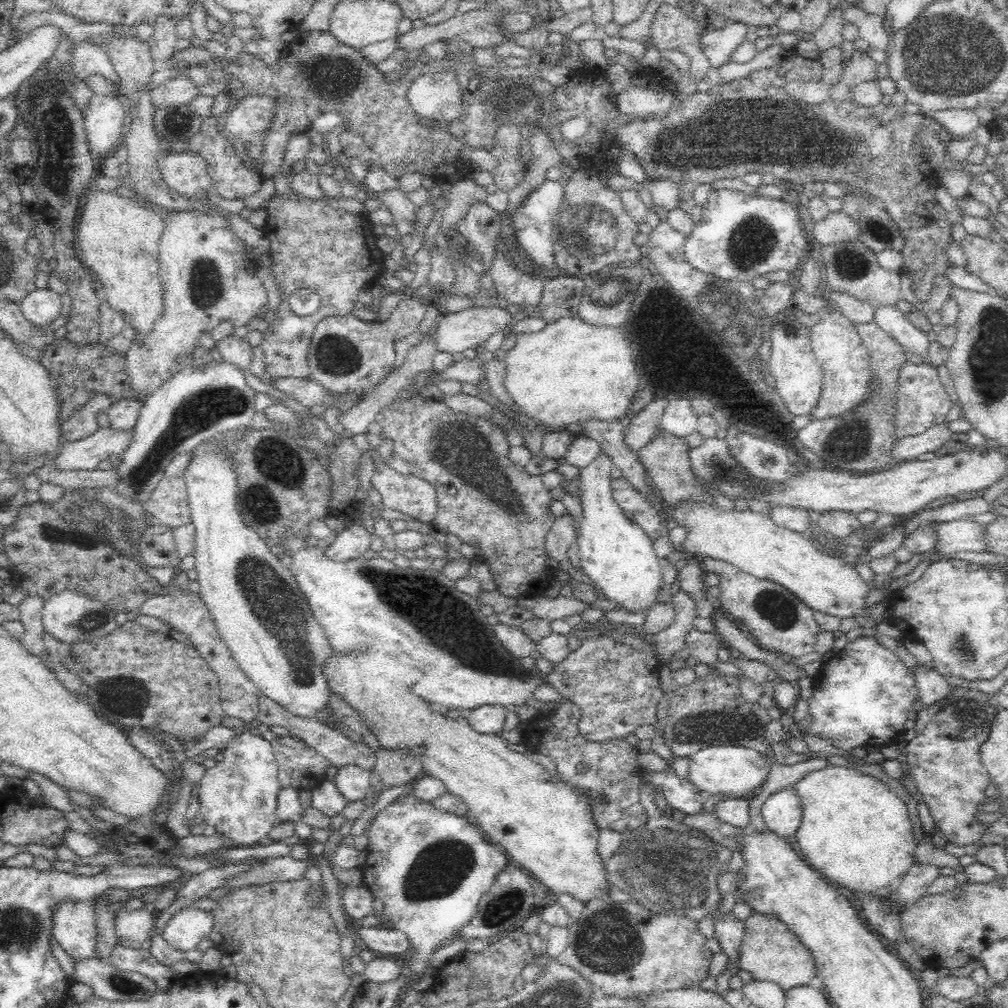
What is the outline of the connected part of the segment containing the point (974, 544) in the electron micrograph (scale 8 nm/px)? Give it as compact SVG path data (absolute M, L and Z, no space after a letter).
M975 518L939 523L939 539L935 548L938 553L991 552L987 541L987 526Z

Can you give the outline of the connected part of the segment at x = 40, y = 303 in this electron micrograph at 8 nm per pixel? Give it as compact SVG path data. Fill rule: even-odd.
M37 288L20 296L18 309L26 321L36 328L52 323L60 315L60 295L49 288Z

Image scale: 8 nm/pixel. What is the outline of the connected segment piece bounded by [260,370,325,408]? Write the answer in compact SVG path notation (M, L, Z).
M267 370L260 377L263 384L272 385L274 388L295 398L301 408L312 406L316 402L322 402L325 388L322 388L316 380L312 378L292 378L291 376L282 376L276 378L270 376Z

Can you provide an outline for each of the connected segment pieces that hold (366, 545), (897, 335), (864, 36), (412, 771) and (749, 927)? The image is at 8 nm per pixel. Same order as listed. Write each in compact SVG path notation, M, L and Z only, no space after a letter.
M359 522L348 524L344 530L337 532L332 543L325 549L325 553L336 560L360 558L370 548L372 537Z
M882 304L874 306L874 321L890 334L904 350L925 358L928 356L929 341L923 329L916 328L896 306Z
M858 4L844 11L844 19L858 26L858 38L864 40L869 49L886 50L891 32L886 27L884 20L877 15L866 13Z
M375 750L377 762L368 771L370 794L380 794L392 786L407 785L420 777L420 760L409 756L407 752L393 752L392 750Z
M752 912L744 921L745 935L740 945L740 970L750 972L752 980L770 980L782 990L808 984L817 976L815 961L799 938L774 917Z

